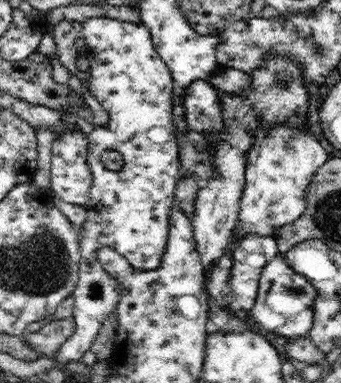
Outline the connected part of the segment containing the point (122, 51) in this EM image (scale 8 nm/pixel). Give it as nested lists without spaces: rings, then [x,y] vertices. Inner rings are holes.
[[[91,17],[86,19],[82,23],[82,30],[80,31],[80,38],[84,39],[84,53],[83,55],[89,61],[89,71],[90,71],[90,80],[88,81],[88,89],[90,93],[93,94],[93,97],[101,103],[103,109],[109,114],[109,120],[106,126],[97,126],[95,127],[90,134],[88,135],[88,165],[91,167],[91,172],[93,173],[93,184],[90,187],[90,203],[85,206],[87,210],[87,219],[82,223],[80,227],[79,234],[79,247],[80,247],[80,261],[79,261],[79,271],[78,271],[78,281],[75,289],[72,291],[71,296],[74,299],[74,310],[72,317],[75,322],[75,329],[73,335],[63,342],[63,345],[59,347],[57,353],[51,357],[59,365],[75,363],[80,361],[83,357],[83,354],[86,351],[91,349],[103,321],[115,312],[116,303],[119,301],[120,289],[116,285],[116,281],[111,279],[111,276],[107,275],[107,272],[103,271],[103,268],[100,267],[98,257],[98,251],[101,248],[111,248],[114,249],[117,253],[120,253],[123,257],[126,257],[126,260],[130,262],[131,265],[137,267],[138,269],[151,270],[157,269],[162,261],[164,250],[167,247],[167,241],[169,237],[169,215],[171,215],[171,209],[174,205],[175,197],[175,187],[179,183],[179,179],[184,177],[186,174],[183,172],[182,165],[179,161],[179,147],[176,145],[176,125],[174,124],[174,78],[171,75],[170,69],[167,67],[166,62],[162,60],[162,57],[159,55],[158,50],[155,49],[153,39],[151,38],[151,31],[147,30],[142,24],[127,23],[127,21],[120,21],[117,19],[110,19],[107,17]],[[113,149],[113,151],[119,151],[123,156],[123,161],[125,163],[124,167],[117,172],[109,171],[101,163],[101,153],[103,151]]]

